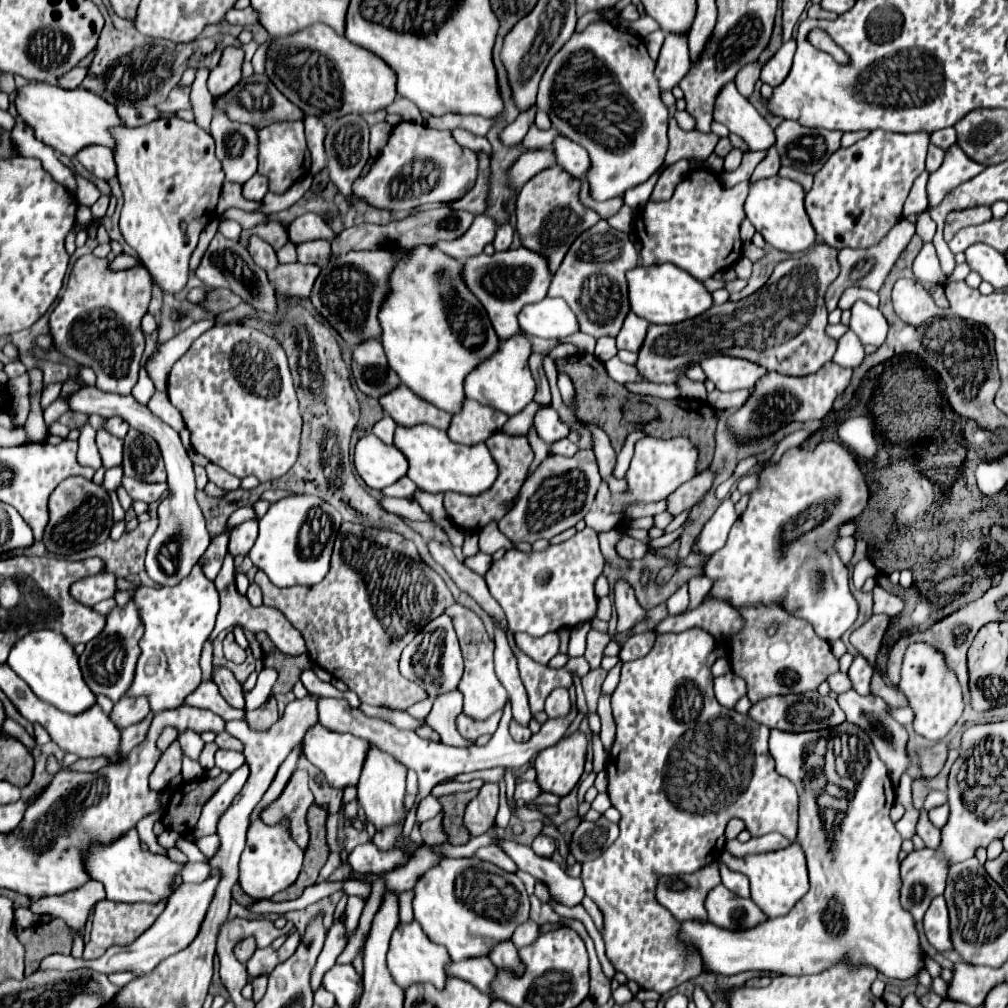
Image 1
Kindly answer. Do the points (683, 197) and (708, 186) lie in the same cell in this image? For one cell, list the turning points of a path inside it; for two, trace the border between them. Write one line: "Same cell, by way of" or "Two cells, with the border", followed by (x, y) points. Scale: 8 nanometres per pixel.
Same cell, by way of (696, 186)

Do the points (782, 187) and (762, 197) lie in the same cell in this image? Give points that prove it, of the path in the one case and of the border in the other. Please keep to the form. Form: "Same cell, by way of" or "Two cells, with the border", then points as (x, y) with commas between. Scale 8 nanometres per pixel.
Same cell, by way of (773, 192)

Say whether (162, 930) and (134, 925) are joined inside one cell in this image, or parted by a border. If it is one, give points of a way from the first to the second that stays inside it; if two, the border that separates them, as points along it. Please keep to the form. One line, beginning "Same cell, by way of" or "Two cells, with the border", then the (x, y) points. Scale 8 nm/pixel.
Two cells, with the border (82, 958), (97, 960), (111, 947), (127, 946), (134, 943), (145, 931), (149, 930), (151, 925), (154, 925), (159, 915), (165, 910), (168, 898)

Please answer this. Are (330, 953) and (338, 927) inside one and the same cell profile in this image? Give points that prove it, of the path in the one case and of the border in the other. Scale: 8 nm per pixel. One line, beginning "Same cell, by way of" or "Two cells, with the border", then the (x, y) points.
Same cell, by way of (332, 940)

